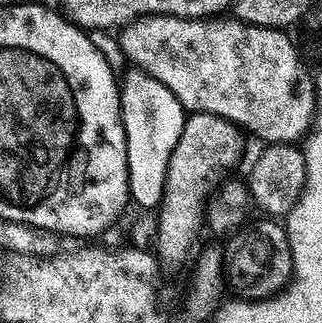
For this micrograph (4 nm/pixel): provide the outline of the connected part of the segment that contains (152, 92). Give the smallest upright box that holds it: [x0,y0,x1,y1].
[118,68,173,204]

